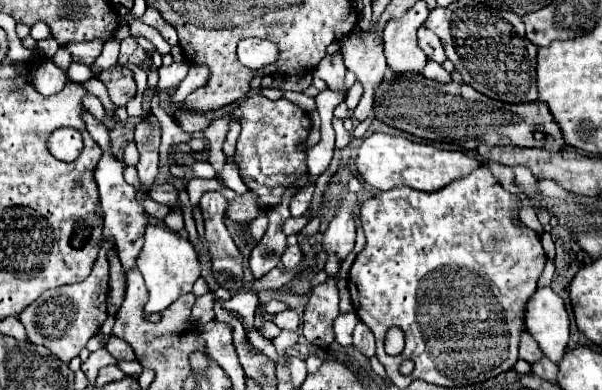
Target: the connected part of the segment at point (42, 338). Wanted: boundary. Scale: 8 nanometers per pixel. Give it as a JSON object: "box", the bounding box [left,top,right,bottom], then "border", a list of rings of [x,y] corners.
{"box":[19,236,114,363],"border":[[[111,236],[106,237],[106,248],[100,248],[89,279],[69,287],[49,289],[35,303],[31,303],[23,313],[19,313],[19,321],[25,325],[27,339],[31,343],[47,347],[63,363],[69,363],[73,357],[77,357],[81,349],[85,349],[87,341],[99,333],[101,325],[107,319],[107,307],[105,307],[107,287],[109,287],[107,251],[113,245],[114,239]]]}

